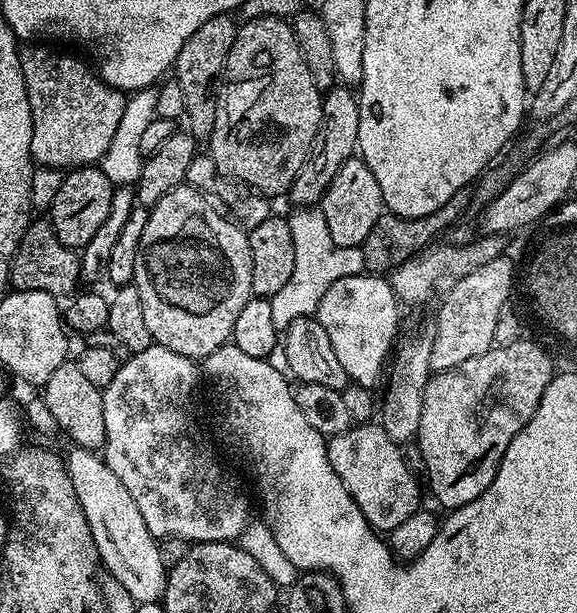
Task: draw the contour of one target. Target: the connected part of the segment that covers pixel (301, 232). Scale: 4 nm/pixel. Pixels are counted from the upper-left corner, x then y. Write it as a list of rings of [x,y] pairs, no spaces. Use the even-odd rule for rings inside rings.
[[[313,206],[295,209],[292,212],[287,219],[287,224],[289,233],[293,233],[293,277],[289,277],[288,283],[270,298],[273,309],[273,325],[277,325],[277,329],[281,333],[301,317],[314,316],[321,305],[321,297],[325,297],[325,289],[329,289],[329,285],[333,285],[333,281],[341,281],[341,277],[357,275],[364,270],[361,247],[337,245],[333,241],[333,237],[329,237],[329,225],[325,225],[325,213],[322,209]]]

